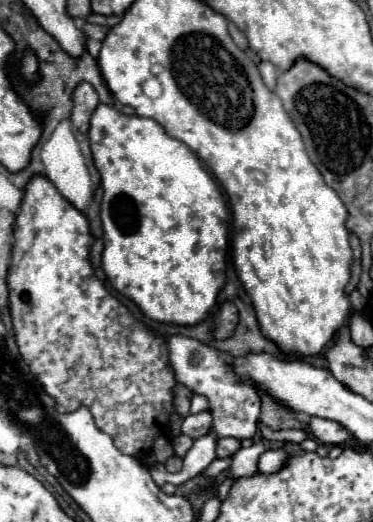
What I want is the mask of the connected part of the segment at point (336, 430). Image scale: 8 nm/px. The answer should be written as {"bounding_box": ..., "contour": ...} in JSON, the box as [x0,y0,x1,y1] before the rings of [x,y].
{"bounding_box":[309,417,351,445],"contour":[[[311,417],[309,419],[309,427],[311,433],[317,441],[321,443],[329,443],[329,445],[343,445],[345,441],[351,439],[351,433],[347,429],[343,429],[337,421],[327,421],[321,417]]]}

